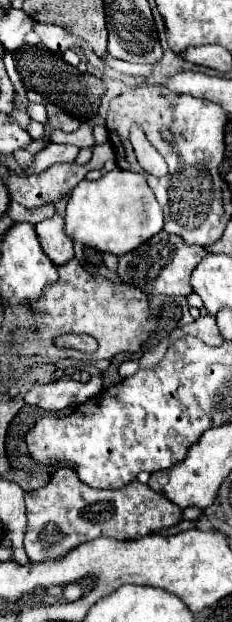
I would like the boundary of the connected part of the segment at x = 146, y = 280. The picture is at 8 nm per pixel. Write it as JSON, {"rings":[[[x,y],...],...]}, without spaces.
{"rings":[[[159,231],[153,235],[153,239],[145,241],[137,251],[131,251],[129,255],[119,257],[119,279],[123,283],[139,287],[147,295],[191,295],[193,287],[189,283],[191,271],[199,265],[199,261],[207,255],[209,251],[199,245],[187,245],[179,235],[167,235],[165,231]]]}

